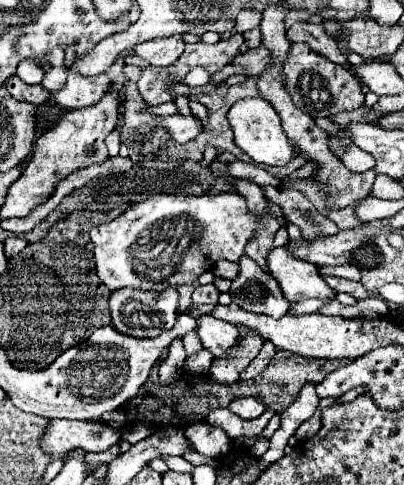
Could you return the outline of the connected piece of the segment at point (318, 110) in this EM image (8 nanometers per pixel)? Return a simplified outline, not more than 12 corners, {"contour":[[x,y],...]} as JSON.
{"contour":[[295,43],[283,61],[293,103],[313,119],[363,105],[359,81]]}

